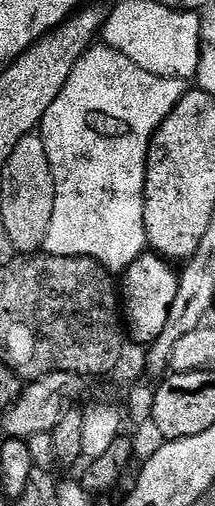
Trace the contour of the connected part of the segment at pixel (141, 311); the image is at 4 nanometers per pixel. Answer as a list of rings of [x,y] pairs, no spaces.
[[[142,254],[125,269],[119,280],[119,299],[123,305],[123,327],[132,343],[134,340],[137,344],[150,346],[162,333],[169,307],[175,299],[178,277],[178,269],[156,254]]]

